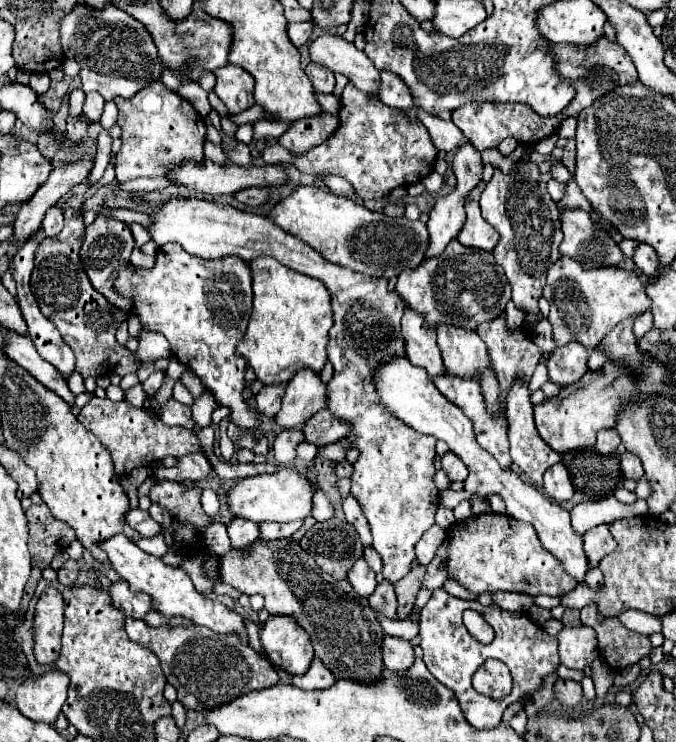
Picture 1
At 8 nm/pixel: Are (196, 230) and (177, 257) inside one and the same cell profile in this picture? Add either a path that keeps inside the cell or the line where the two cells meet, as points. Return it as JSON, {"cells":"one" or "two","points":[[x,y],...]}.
{"cells":"two","points":[[157,248],[163,247],[168,243],[175,243],[181,245],[182,249],[190,253],[190,255],[195,255],[202,259],[219,259],[227,256]]}

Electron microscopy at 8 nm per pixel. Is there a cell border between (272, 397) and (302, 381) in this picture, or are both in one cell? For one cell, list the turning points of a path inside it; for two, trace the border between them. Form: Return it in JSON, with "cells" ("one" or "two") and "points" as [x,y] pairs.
{"cells":"two","points":[[273,420],[273,418],[276,416],[276,413],[278,413],[278,411],[280,410],[282,399],[285,393],[285,384]]}

